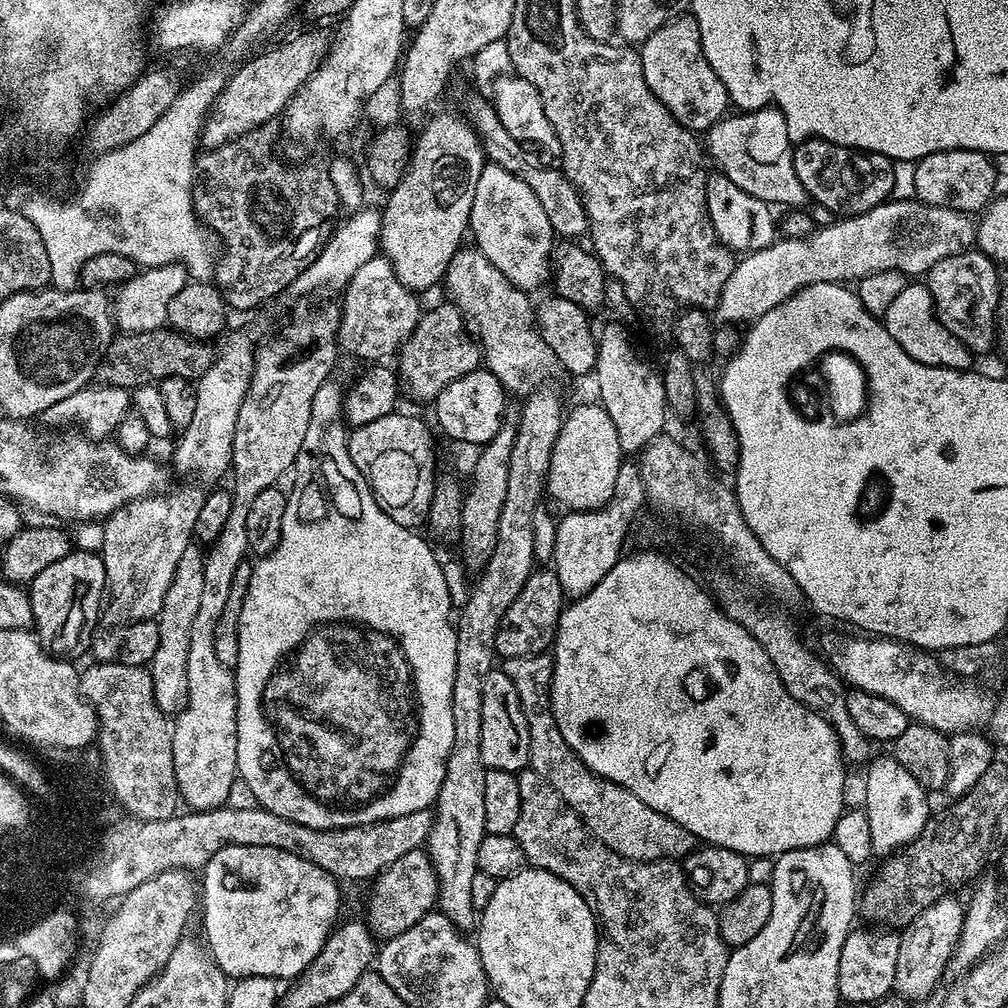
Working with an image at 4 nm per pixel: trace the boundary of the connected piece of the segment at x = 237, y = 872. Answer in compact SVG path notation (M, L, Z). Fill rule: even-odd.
M226 846L210 858L202 874L198 904L204 907L203 943L212 961L229 978L270 976L277 982L291 981L314 962L326 938L337 927L341 885L322 866L298 854L274 846Z

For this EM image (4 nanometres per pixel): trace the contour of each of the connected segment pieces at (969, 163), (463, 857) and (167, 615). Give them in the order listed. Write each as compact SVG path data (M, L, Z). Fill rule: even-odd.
M965 148L935 152L915 161L913 168L916 168L912 172L915 199L922 204L929 204L931 208L942 206L976 214L988 207L997 191L995 190L996 180L998 181L996 165L993 157L987 152L975 152Z
M549 386L541 387L526 398L524 409L520 412L520 422L515 425L516 437L513 450L510 453L509 482L506 487L505 504L498 518L497 542L486 562L483 571L475 577L471 585L469 600L458 612L456 626L456 649L458 662L454 668L454 746L450 750L448 760L444 764L444 781L434 805L432 829L426 841L426 851L432 860L438 882L439 911L452 923L457 930L475 929L478 924L478 909L470 899L470 889L478 866L478 842L482 842L486 826L486 774L488 769L482 762L482 682L486 682L486 674L494 670L492 660L497 659L496 635L502 622L502 614L510 610L510 602L522 594L522 586L526 586L526 578L534 570L532 559L536 556L536 532L532 529L532 519L536 516L536 507L540 504L540 495L544 496L547 482L548 467L551 462L551 452L554 450L555 439L558 438L560 427L565 419L565 409L560 406L560 398Z
M189 546L178 560L170 590L162 602L158 617L160 625L160 645L150 665L154 698L165 714L179 713L187 699L186 657L190 650L190 626L198 614L198 605L202 595L202 570L204 569L204 552L199 547ZM197 548L197 549L196 549Z

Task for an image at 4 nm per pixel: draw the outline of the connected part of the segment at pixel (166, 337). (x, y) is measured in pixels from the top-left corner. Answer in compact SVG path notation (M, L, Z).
M168 326L158 330L146 330L145 332L116 334L113 335L112 340L108 344L106 359L98 369L98 376L103 383L109 384L111 388L126 388L129 390L135 390L147 384L159 385L161 380L171 376L181 376L195 382L199 380L202 374L206 374L206 370L210 370L214 355L214 348L211 348L212 346L211 343L184 336Z

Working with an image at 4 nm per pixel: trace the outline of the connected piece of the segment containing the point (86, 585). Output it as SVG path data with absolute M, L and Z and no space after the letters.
M99 551L68 552L66 558L46 566L46 570L42 570L42 574L32 580L27 589L32 607L32 623L35 635L47 651L68 654L64 652L79 646L88 628L88 612L96 612L99 608L101 611L107 587L106 566Z

